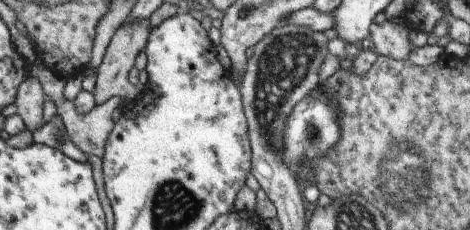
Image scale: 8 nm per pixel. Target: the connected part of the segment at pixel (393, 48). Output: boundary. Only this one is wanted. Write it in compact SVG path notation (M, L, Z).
M385 21L382 24L373 22L369 28L376 52L399 61L408 61L408 56L414 48L408 33L407 28L392 21Z

